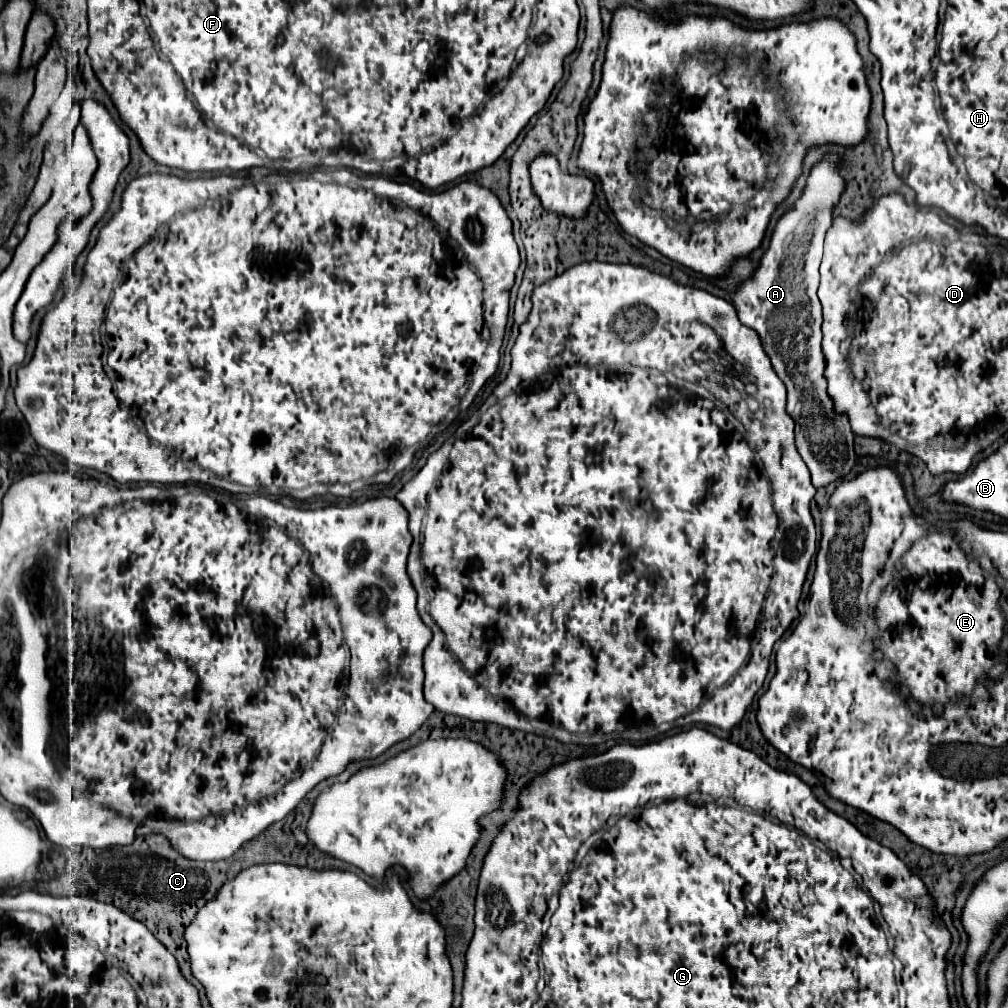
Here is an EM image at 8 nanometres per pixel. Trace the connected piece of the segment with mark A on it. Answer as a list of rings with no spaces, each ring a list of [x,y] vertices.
[[[827,153],[815,163],[801,197],[777,219],[769,249],[763,253],[757,269],[749,279],[741,281],[731,295],[739,321],[757,331],[775,373],[787,387],[787,413],[795,421],[797,449],[811,471],[815,489],[821,489],[839,477],[847,477],[855,465],[849,421],[845,415],[833,411],[833,403],[825,391],[825,361],[821,355],[823,319],[821,303],[817,299],[823,237],[833,225],[833,209],[847,187],[847,181],[841,175],[845,167],[847,161],[839,153]]]

